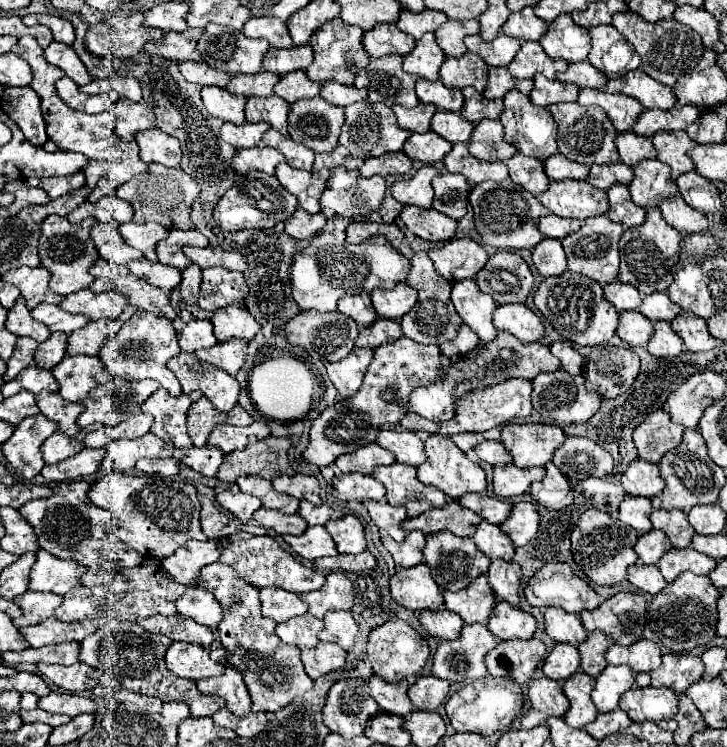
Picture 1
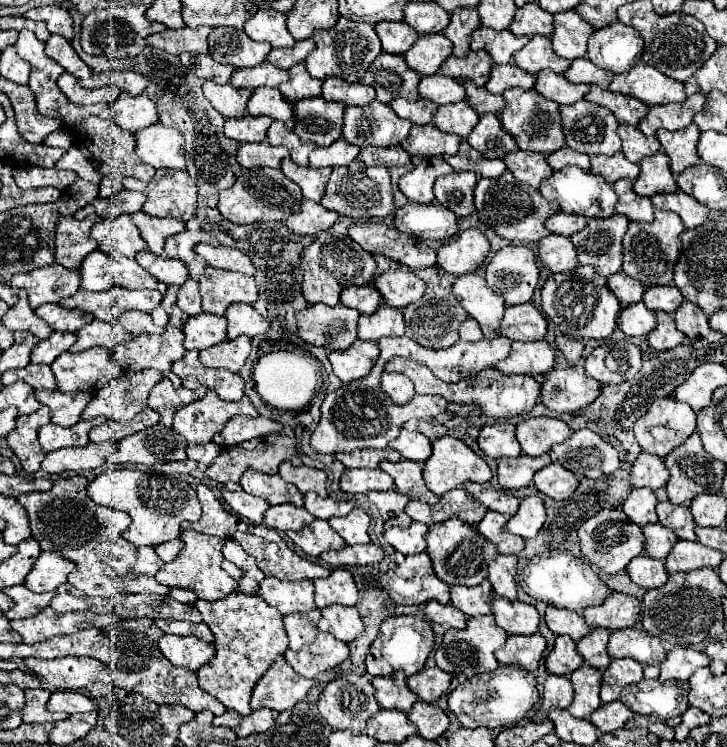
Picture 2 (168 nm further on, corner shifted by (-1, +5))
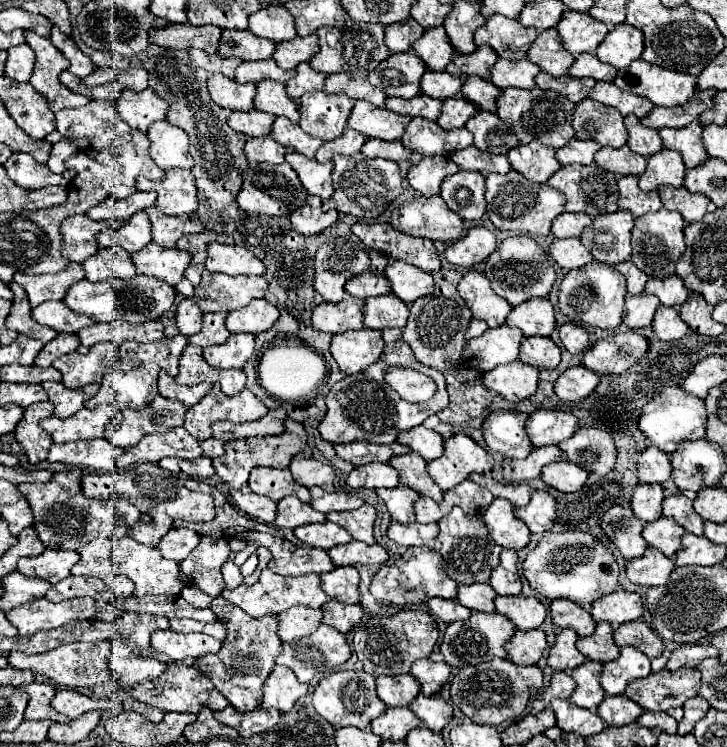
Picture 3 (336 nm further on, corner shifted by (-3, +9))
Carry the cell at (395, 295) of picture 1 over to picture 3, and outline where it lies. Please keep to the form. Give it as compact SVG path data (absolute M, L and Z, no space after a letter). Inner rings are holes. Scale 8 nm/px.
M400 260L390 262L384 274L392 282L392 292L406 304L412 304L422 296L428 296L434 290L434 278L428 272L422 272L420 268Z

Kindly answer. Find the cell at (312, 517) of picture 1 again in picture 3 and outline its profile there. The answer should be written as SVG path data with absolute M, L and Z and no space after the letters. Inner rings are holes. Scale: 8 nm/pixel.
M312 488L310 490L312 494L312 506L314 510L318 512L344 512L344 510L356 510L364 504L364 500L359 497L349 496L344 492L324 492L322 488Z

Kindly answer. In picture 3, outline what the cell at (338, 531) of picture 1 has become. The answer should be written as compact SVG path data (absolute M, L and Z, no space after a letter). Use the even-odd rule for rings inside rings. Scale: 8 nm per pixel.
M364 504L358 510L352 512L330 512L326 516L330 522L340 524L342 528L346 528L354 540L366 542L366 544L374 544L374 522L376 522L376 512L370 504Z

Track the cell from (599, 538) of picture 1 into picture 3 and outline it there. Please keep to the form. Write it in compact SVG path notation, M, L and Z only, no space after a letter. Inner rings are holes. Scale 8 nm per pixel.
M620 504L612 506L602 518L602 528L606 536L618 546L618 550L626 560L644 554L646 550L646 542L642 538L644 524L634 516L630 506L620 506Z

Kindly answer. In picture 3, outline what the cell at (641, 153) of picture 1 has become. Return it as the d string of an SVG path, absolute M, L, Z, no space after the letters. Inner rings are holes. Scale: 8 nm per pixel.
M626 116L624 124L628 130L628 146L632 152L648 158L662 150L662 138L658 136L658 130L646 128L636 116Z

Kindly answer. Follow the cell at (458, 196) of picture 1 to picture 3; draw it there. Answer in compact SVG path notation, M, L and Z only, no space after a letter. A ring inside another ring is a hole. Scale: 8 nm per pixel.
M456 172L442 182L440 196L462 220L480 220L486 212L486 178L480 172Z

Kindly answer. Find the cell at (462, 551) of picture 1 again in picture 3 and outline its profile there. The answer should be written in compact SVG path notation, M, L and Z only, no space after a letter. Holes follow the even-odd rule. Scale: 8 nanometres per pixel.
M452 508L450 514L446 514L440 522L440 534L436 536L434 550L442 554L442 566L444 572L456 580L458 584L474 584L474 582L488 582L492 568L498 566L498 558L502 552L502 546L498 546L492 536L488 534L484 522L478 516L464 514L464 510Z

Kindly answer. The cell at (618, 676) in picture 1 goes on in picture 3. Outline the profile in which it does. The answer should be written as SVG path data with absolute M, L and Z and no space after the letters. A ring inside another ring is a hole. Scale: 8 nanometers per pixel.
M624 646L620 650L618 660L604 664L600 684L606 694L616 696L616 694L624 694L626 686L632 680L644 678L648 674L650 674L650 658L642 650L636 650L634 646Z

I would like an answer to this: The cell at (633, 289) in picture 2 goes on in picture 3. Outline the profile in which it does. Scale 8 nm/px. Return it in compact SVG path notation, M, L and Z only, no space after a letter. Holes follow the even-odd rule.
M626 260L626 262L618 264L616 270L618 270L620 274L624 274L624 278L626 278L626 282L628 282L628 292L630 292L632 296L644 292L644 284L648 282L648 276L646 276L632 260Z

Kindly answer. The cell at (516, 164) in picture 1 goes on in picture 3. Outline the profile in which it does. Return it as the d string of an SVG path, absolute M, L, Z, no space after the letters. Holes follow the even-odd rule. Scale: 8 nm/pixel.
M540 142L516 146L512 152L508 152L508 160L516 172L538 184L544 184L560 168L556 150L542 146Z

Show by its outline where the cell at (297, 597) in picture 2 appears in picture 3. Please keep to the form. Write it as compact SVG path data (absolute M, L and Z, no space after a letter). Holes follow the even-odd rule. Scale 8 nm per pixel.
M270 568L262 570L262 576L256 584L248 586L248 584L240 584L236 588L224 588L222 594L228 602L236 604L238 608L242 608L248 616L252 618L262 618L268 614L278 614L284 612L292 606L310 606L310 608L320 608L324 602L332 600L328 598L328 594L324 594L322 586L320 586L320 576L318 574L304 574L304 576L296 576L296 578L288 578L288 576L280 576L274 574Z

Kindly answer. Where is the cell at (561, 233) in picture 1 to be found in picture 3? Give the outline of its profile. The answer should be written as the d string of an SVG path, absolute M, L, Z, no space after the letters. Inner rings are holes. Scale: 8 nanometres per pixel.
M562 212L552 224L552 234L556 238L578 238L582 234L582 230L590 224L592 224L592 218L588 214Z

